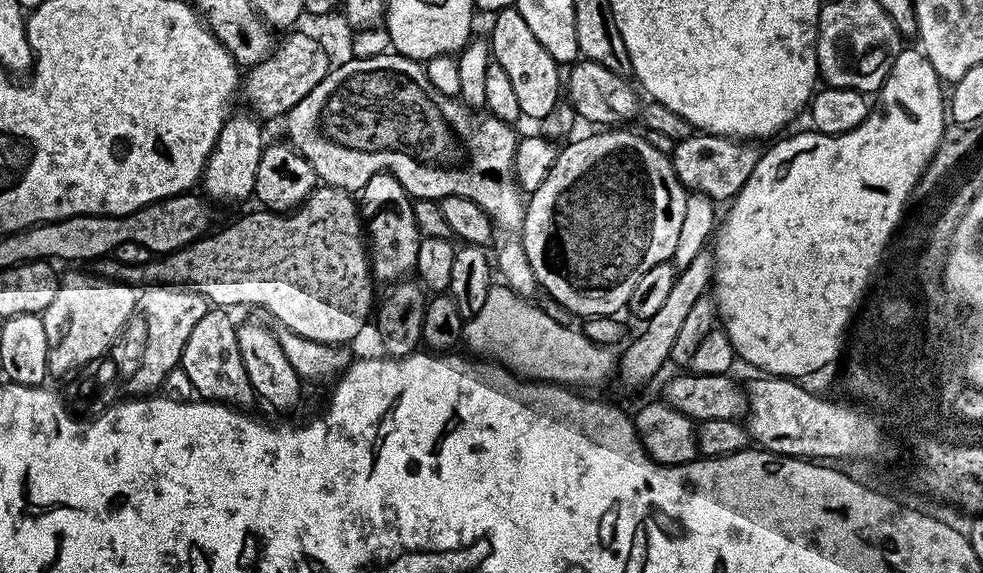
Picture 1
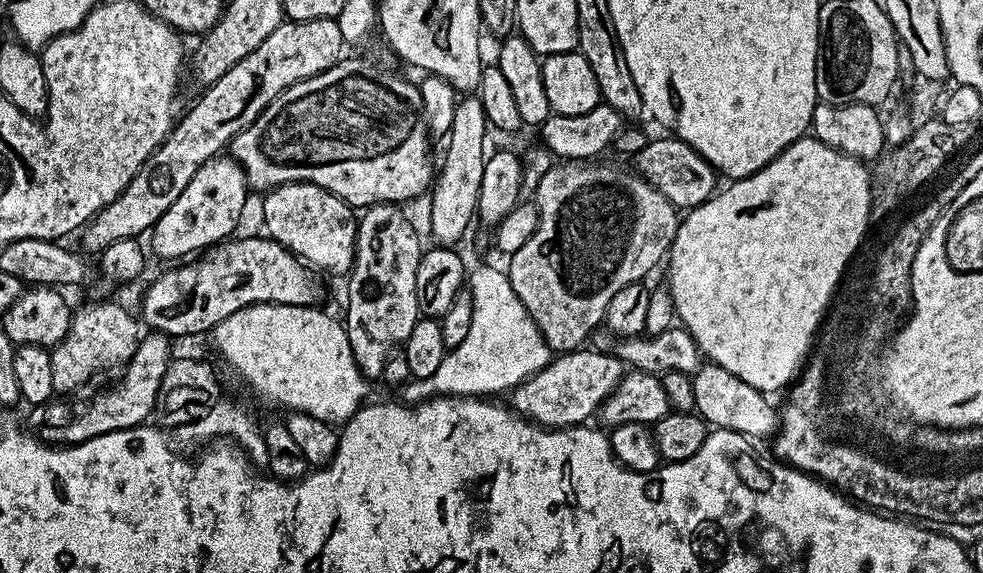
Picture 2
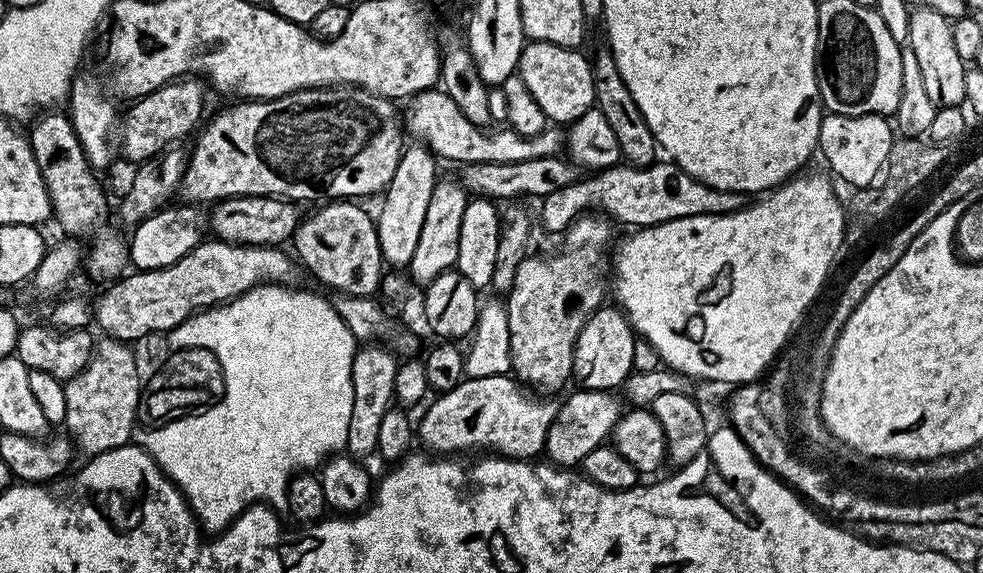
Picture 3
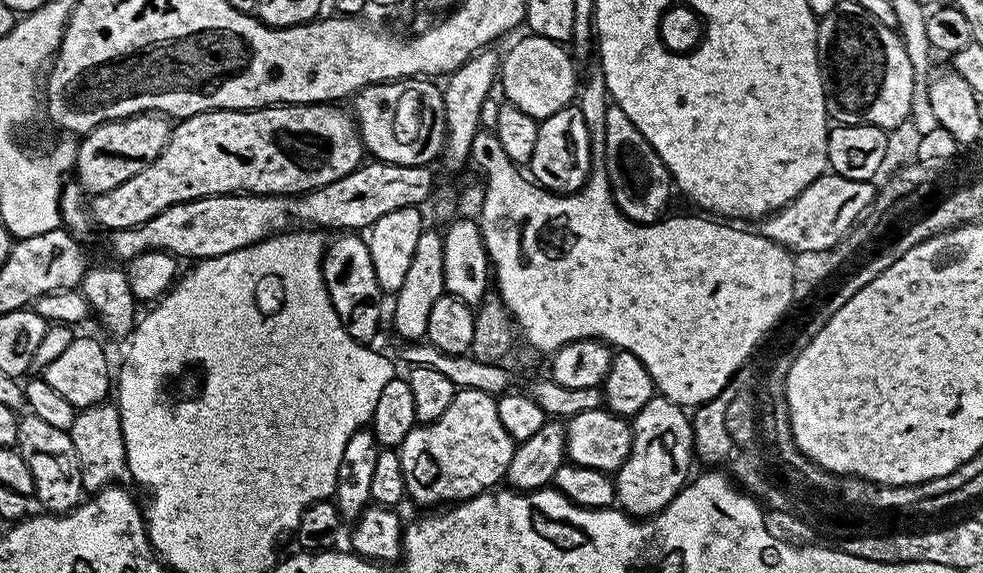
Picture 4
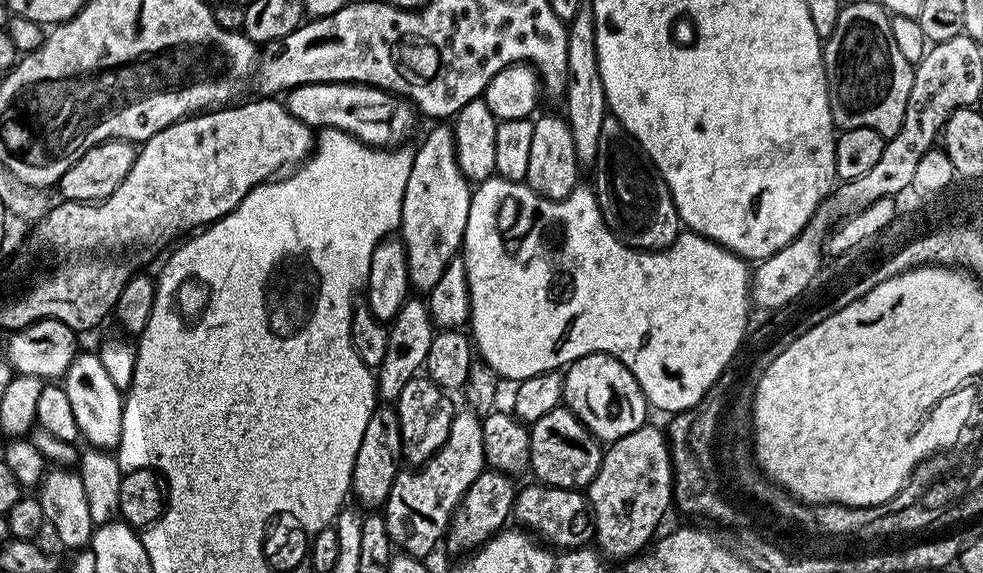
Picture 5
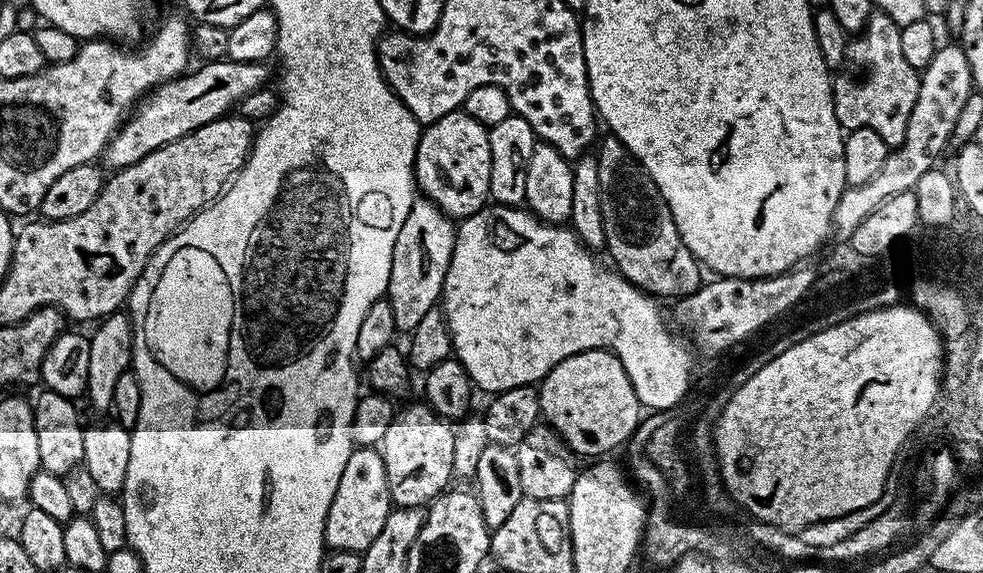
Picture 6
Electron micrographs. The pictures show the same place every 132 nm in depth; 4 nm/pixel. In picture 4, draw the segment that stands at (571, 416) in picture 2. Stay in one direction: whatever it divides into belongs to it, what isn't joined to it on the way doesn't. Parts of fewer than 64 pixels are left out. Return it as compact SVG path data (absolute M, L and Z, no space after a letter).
M461 388L454 402L446 406L442 418L429 424L420 424L406 434L399 446L402 462L402 478L406 480L406 496L416 504L436 504L432 506L452 506L461 500L469 500L482 493L495 489L496 484L508 475L508 467L516 453L517 441L506 434L502 418L498 418L497 397L491 392Z

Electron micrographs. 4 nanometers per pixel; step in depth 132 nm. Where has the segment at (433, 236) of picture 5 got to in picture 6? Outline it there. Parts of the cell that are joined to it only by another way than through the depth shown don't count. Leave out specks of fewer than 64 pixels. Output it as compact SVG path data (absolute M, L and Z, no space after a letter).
M413 199L410 214L406 214L406 222L402 222L402 230L398 230L398 239L394 242L386 293L390 308L394 310L394 322L401 333L412 333L418 321L441 303L446 270L450 270L450 258L454 254L456 230L452 217L447 216L434 201Z

